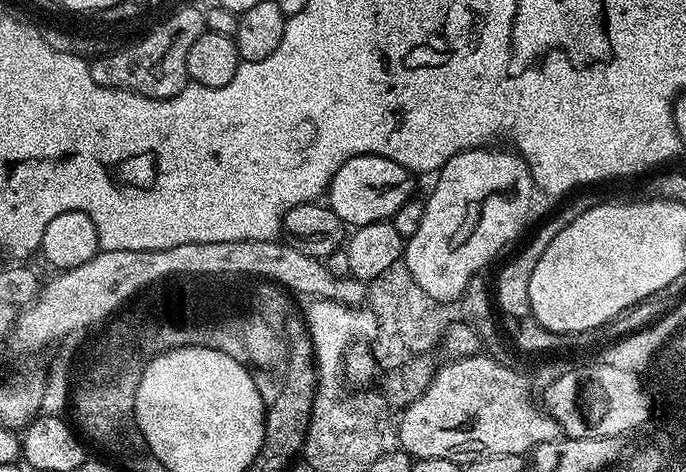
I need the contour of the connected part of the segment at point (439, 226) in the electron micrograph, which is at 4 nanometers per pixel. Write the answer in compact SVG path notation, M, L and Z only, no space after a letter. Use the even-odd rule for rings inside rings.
M485 146L483 148L471 148L470 150L466 150L465 152L460 152L457 154L454 158L450 158L450 162L446 162L443 166L441 166L439 172L435 173L434 180L437 180L437 184L433 186L432 193L429 194L429 196L426 196L426 199L424 200L424 209L422 210L422 222L418 226L418 230L414 230L414 234L412 236L407 237L405 246L404 246L404 255L402 257L402 261L404 262L405 266L408 268L410 274L414 278L414 282L418 284L418 286L421 287L422 290L426 292L432 299L436 299L440 303L447 304L449 302L456 302L459 301L463 293L470 287L470 285L473 283L472 279L475 278L476 275L479 274L480 271L483 270L484 267L487 266L488 263L491 262L492 259L495 258L496 255L499 254L500 251L503 250L504 247L507 246L508 243L511 242L511 240L516 240L520 236L520 231L524 228L524 223L528 220L528 215L532 212L532 192L534 193L534 185L532 182L532 175L530 174L530 170L528 169L528 163L526 163L525 160L521 158L520 155L518 155L515 151L507 150L508 152L503 152L502 149L496 148L500 146Z

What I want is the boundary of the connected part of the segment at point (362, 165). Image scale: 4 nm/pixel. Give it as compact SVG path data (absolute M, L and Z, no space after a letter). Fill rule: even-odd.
M381 156L350 158L342 162L342 166L338 166L338 174L334 174L326 193L326 204L334 214L338 214L338 218L345 226L351 226L353 229L367 224L388 222L399 208L406 206L406 202L413 199L412 180L413 173L407 168L398 166L398 162L390 158Z

